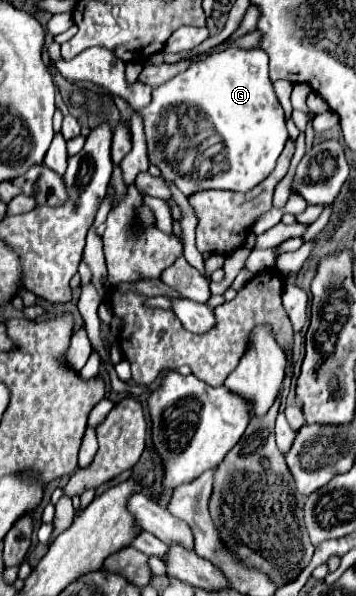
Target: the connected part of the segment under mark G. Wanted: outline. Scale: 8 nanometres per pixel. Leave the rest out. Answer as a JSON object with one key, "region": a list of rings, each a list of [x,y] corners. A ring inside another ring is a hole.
{"region":[[[226,49],[210,55],[206,61],[194,63],[184,73],[156,87],[152,91],[152,103],[140,109],[140,113],[146,125],[150,163],[158,165],[162,177],[176,183],[184,195],[192,195],[202,189],[228,189],[240,193],[250,191],[274,171],[276,159],[288,141],[284,139],[284,109],[268,75],[268,55],[260,49]],[[212,135],[220,137],[220,147],[200,149],[200,143]],[[184,163],[192,163],[192,169],[186,169]]]}

